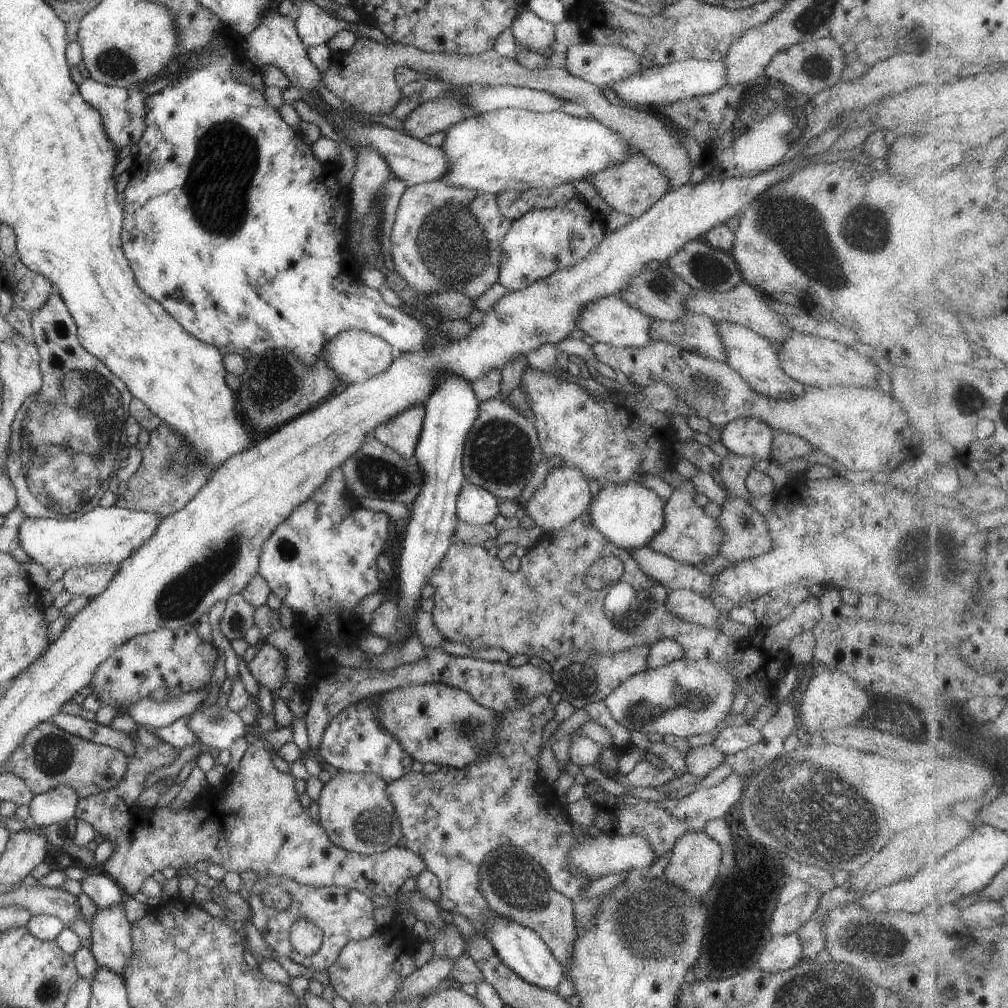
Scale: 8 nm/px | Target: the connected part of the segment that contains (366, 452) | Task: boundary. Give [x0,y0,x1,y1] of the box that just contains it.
[343,432,422,504]

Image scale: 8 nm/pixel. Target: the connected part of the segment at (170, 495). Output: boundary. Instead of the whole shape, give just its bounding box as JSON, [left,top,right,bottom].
[116,423,213,517]

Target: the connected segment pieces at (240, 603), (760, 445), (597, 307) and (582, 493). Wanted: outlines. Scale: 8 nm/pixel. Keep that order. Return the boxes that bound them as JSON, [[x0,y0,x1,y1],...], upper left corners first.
[[220,594,255,642],[721,417,773,459],[575,294,653,348],[523,465,593,533]]

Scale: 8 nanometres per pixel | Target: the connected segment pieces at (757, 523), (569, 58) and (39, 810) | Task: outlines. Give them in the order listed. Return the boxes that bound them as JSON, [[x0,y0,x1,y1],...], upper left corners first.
[[715,494,771,561],[565,40,648,88],[29,785,79,827]]

